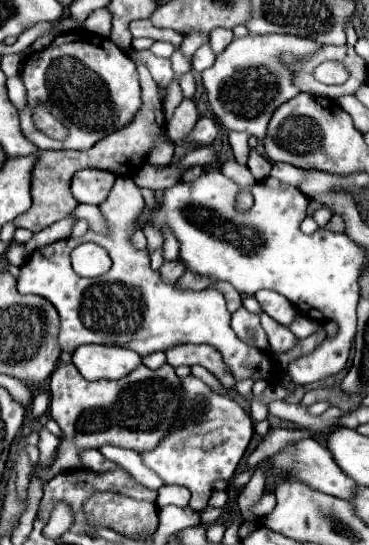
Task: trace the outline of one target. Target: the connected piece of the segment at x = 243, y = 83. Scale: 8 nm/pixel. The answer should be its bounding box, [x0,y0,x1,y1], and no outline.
[201,34,321,142]

